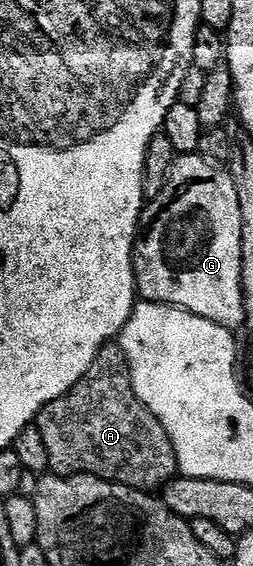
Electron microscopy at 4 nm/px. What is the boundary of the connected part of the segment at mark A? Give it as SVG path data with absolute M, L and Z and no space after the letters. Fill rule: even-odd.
M117 342L101 348L77 385L41 409L35 427L43 434L49 467L59 476L82 472L152 493L164 489L179 472L171 438L135 394L125 351Z

